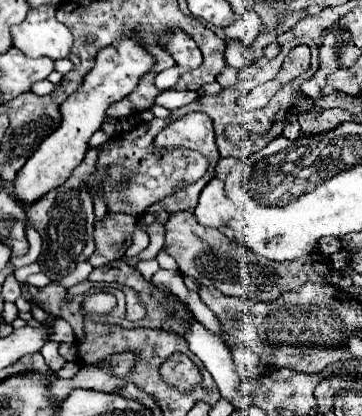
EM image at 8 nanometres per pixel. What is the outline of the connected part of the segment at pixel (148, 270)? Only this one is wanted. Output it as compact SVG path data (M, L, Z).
M152 259L152 261L138 261L138 263L136 263L136 269L150 281L152 275L160 269L160 265L158 265L156 259Z

